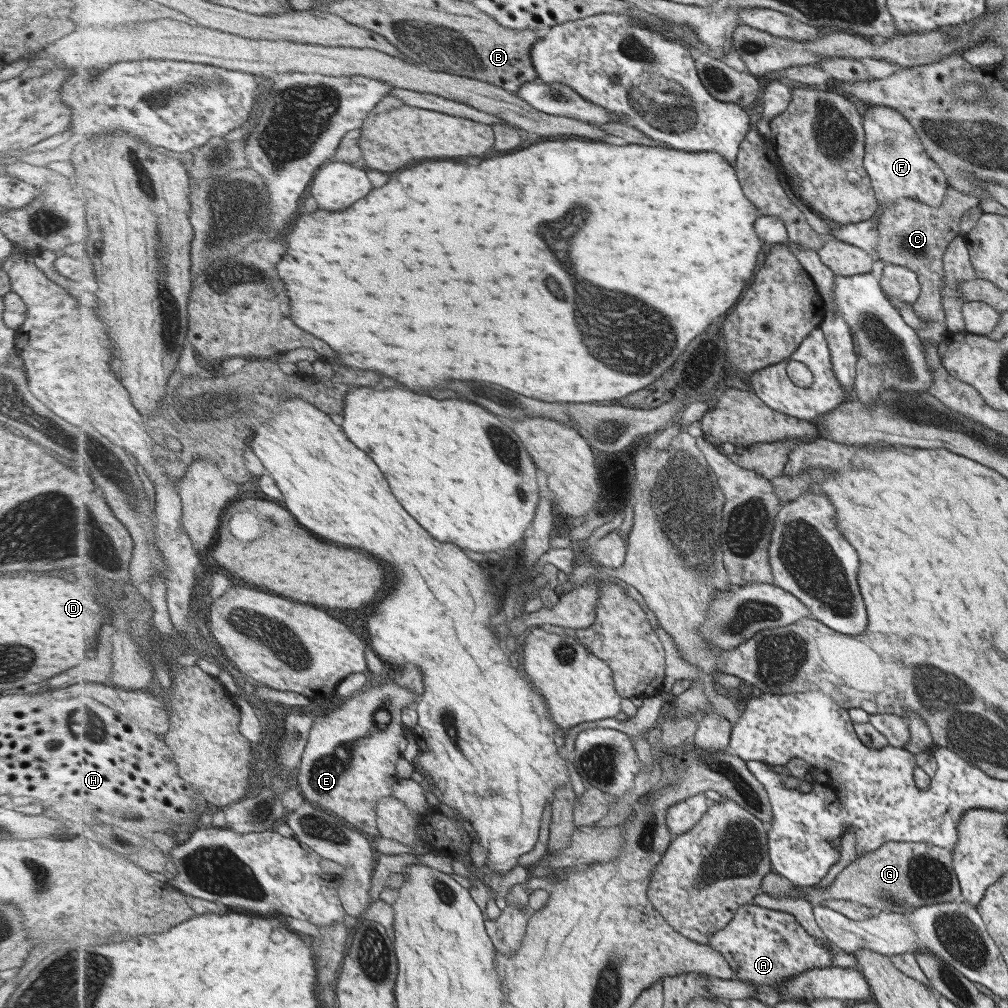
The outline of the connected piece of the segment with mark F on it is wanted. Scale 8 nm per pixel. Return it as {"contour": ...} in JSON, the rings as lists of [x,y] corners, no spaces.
{"contour":[[[872,105],[863,115],[865,156],[863,168],[871,180],[875,200],[887,205],[901,198],[912,198],[937,208],[947,197],[948,179],[936,161],[925,152],[924,145],[906,117],[881,105]]]}

